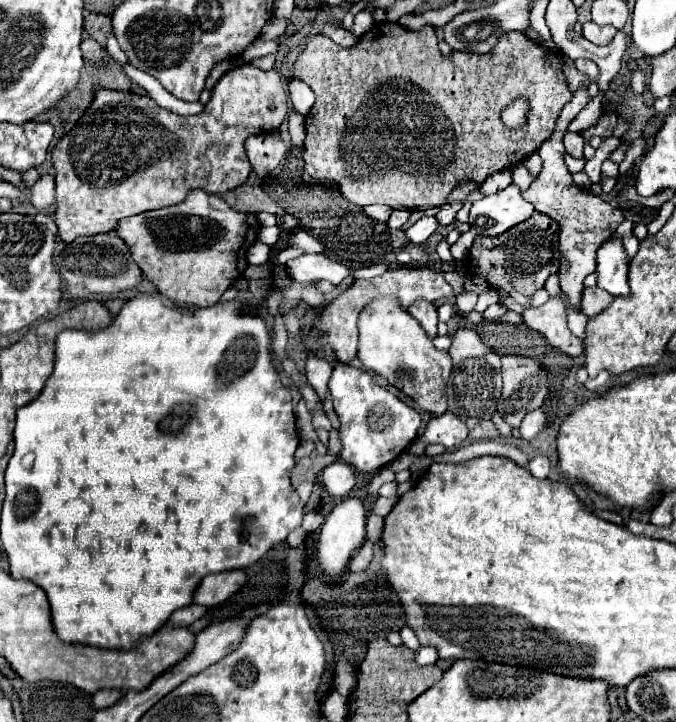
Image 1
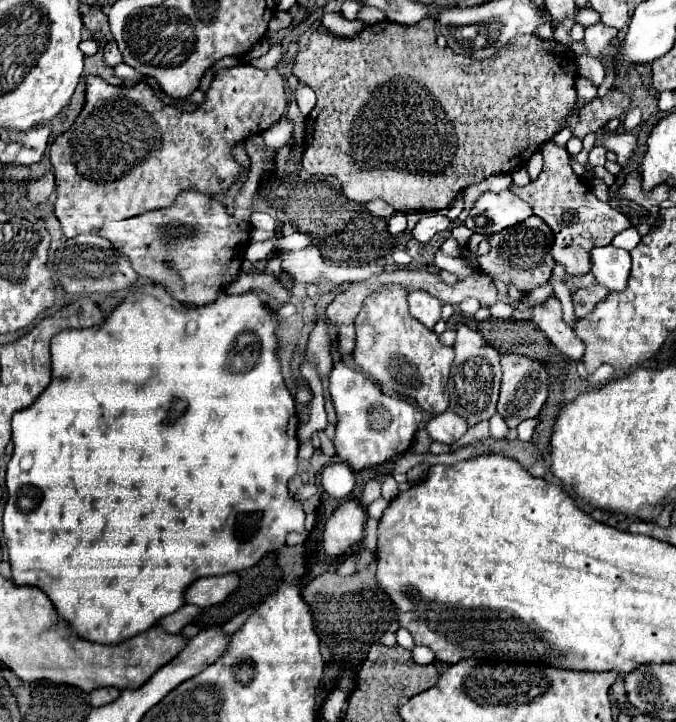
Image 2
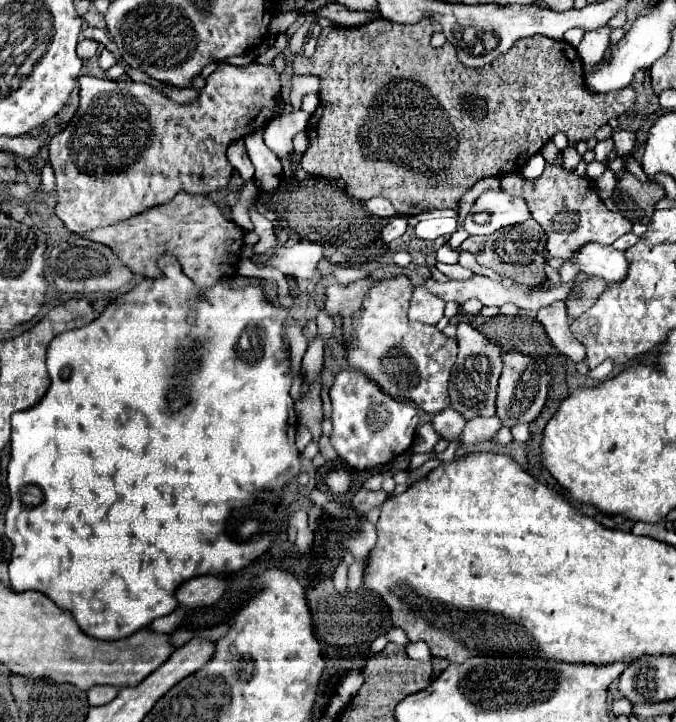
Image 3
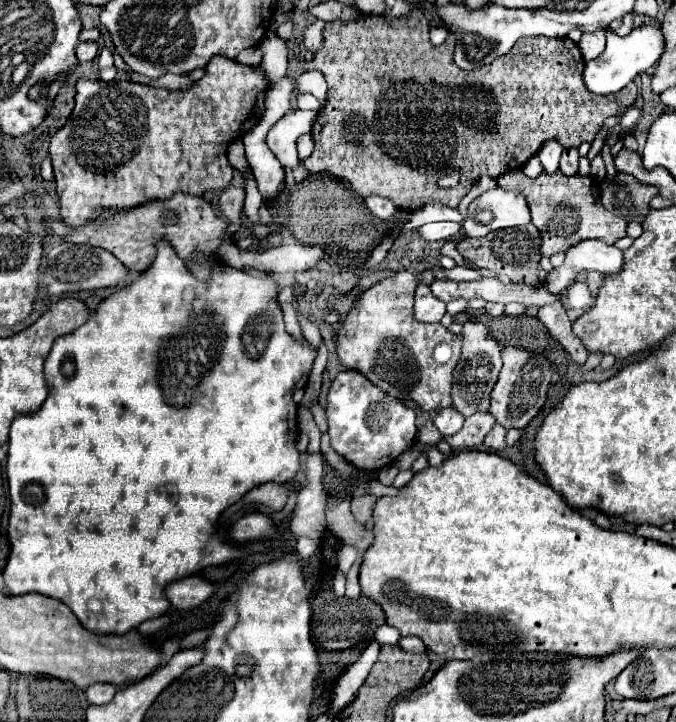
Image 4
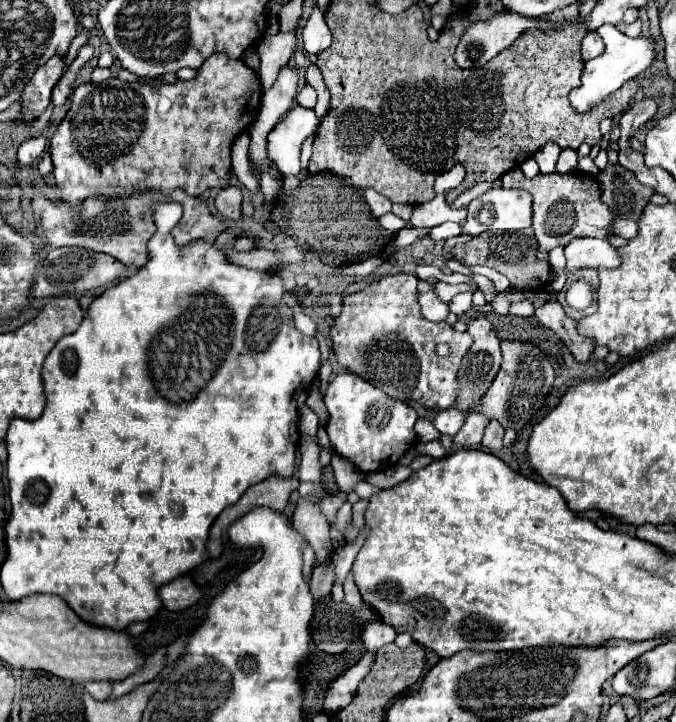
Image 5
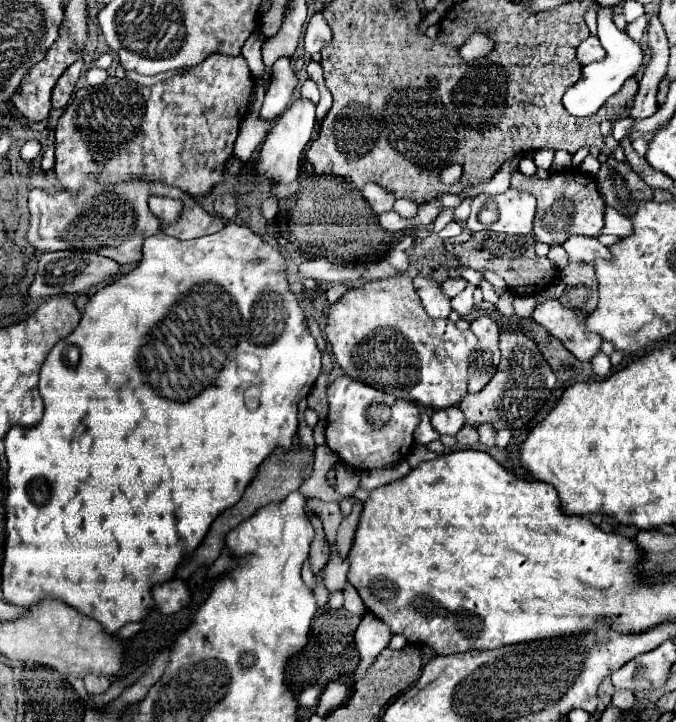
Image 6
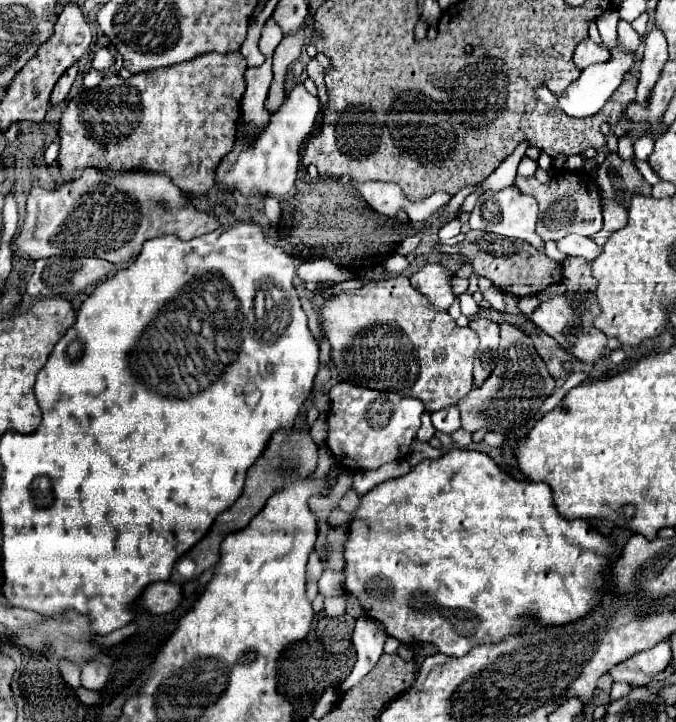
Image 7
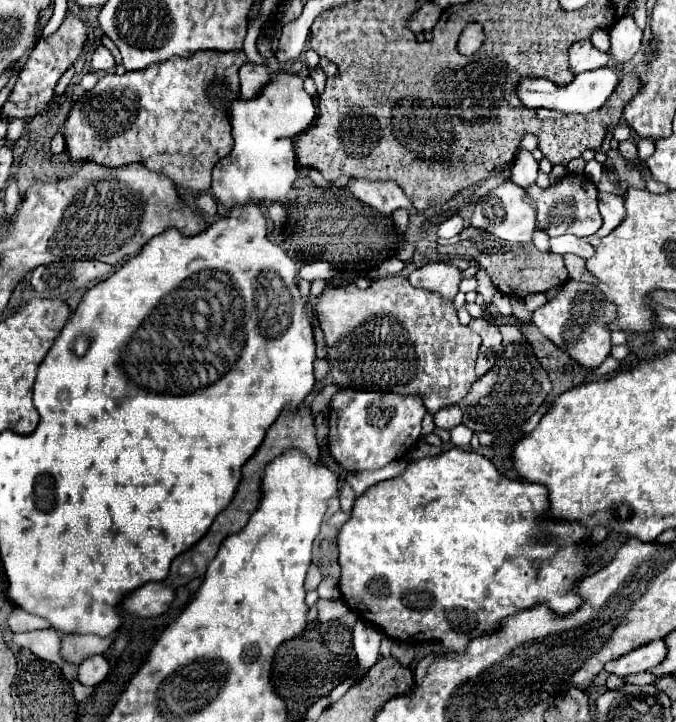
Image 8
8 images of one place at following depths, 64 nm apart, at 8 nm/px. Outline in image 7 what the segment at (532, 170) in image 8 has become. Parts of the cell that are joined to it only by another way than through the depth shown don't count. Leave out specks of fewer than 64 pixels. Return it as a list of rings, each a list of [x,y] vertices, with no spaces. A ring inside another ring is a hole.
[[[524,156],[522,160],[520,160],[520,166],[518,166],[518,176],[522,176],[522,178],[532,178],[534,176],[534,172],[536,172],[536,168],[538,168],[538,164],[536,164],[536,160],[530,160],[528,156]]]

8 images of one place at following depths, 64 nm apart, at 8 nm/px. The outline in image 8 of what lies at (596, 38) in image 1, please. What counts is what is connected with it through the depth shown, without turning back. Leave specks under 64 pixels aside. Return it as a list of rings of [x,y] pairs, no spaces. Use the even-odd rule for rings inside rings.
[[[580,40],[580,42],[572,44],[572,48],[570,48],[570,70],[574,74],[586,72],[586,70],[596,70],[600,66],[606,66],[608,62],[610,62],[610,54],[594,48],[594,44],[590,40]]]

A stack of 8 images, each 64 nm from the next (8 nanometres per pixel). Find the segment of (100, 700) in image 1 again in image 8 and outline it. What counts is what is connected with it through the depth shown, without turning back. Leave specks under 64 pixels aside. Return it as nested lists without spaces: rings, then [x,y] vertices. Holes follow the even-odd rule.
[[[90,656],[82,660],[82,664],[78,666],[78,682],[86,686],[96,686],[106,678],[106,674],[108,674],[108,662],[104,656]]]

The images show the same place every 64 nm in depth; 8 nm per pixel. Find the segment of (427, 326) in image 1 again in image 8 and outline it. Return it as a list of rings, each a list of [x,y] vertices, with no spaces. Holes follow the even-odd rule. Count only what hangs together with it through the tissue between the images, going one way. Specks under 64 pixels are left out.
[[[436,262],[436,264],[426,264],[414,270],[408,276],[408,280],[412,286],[440,292],[444,298],[454,300],[454,296],[458,294],[460,280],[462,280],[462,270],[446,262]]]

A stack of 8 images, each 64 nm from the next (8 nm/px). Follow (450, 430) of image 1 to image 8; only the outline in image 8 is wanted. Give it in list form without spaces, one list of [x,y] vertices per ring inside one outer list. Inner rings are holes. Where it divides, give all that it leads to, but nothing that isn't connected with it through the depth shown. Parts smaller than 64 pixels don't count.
[[[446,406],[442,410],[438,410],[434,414],[434,424],[438,428],[444,428],[444,430],[452,430],[454,426],[458,426],[462,422],[462,412],[460,412],[460,406]]]

